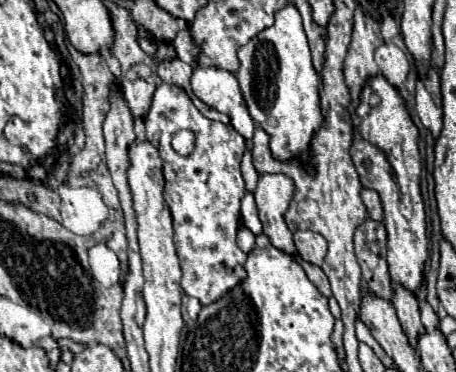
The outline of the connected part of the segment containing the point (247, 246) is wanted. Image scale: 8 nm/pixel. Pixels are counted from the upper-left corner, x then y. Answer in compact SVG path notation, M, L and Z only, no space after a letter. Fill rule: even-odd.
M241 227L239 233L237 233L237 245L239 245L245 253L249 253L249 251L255 247L255 235L253 235L249 229Z

